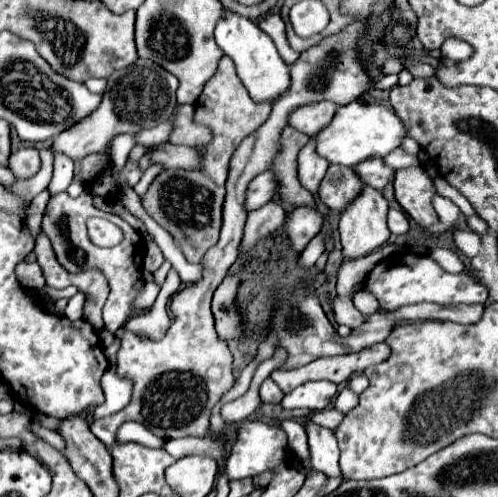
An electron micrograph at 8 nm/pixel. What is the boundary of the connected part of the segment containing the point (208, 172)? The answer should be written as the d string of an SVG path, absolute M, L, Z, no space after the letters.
M223 56L215 76L207 82L207 88L203 88L203 94L195 102L195 120L207 124L213 130L213 142L205 150L201 150L203 168L195 172L165 170L157 176L157 180L143 196L143 208L147 210L147 214L177 238L177 244L189 262L199 264L205 252L217 244L231 154L245 136L255 132L267 120L269 112L271 104L253 102L235 72L233 60L229 56Z

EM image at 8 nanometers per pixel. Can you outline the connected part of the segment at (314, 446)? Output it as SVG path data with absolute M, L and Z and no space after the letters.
M309 422L305 430L309 436L313 468L317 472L323 472L329 478L343 478L341 468L339 468L339 446L337 446L333 430L317 426L313 422Z

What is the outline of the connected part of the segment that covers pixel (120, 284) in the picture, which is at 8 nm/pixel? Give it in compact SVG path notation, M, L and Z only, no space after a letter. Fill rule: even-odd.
M63 192L63 198L49 200L41 228L49 236L49 240L53 244L53 250L57 254L57 260L65 270L69 270L69 272L99 270L107 278L111 292L109 292L107 306L105 306L105 312L103 312L103 322L105 322L105 328L109 332L115 332L131 316L137 314L135 298L143 290L145 278L143 278L143 238L141 238L139 232L135 232L135 228L131 228L123 218L95 208L93 206L93 196L89 192L83 192L79 198L71 198L67 192ZM91 216L101 216L101 218L107 218L107 220L115 222L125 232L123 242L119 246L113 246L113 248L95 246L89 240L87 226L85 226L85 222Z

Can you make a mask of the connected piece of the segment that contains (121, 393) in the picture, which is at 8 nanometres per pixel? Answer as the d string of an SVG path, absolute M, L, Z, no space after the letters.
M111 366L103 374L101 386L103 386L103 392L105 392L105 402L93 410L93 418L103 418L103 416L109 416L109 414L115 414L131 402L133 380L131 378L121 378L117 374L115 366Z

